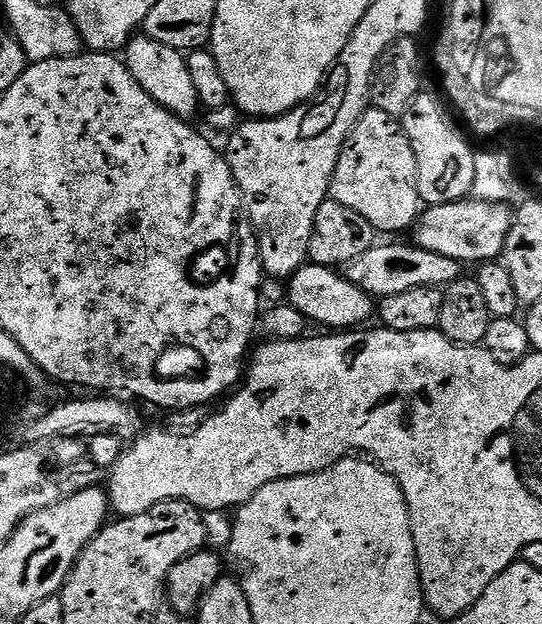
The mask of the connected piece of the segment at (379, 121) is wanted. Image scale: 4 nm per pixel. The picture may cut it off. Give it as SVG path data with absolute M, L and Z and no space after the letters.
M369 107L345 139L331 180L330 200L357 211L374 227L376 234L403 233L420 219L417 191L417 158L405 135L400 118Z

